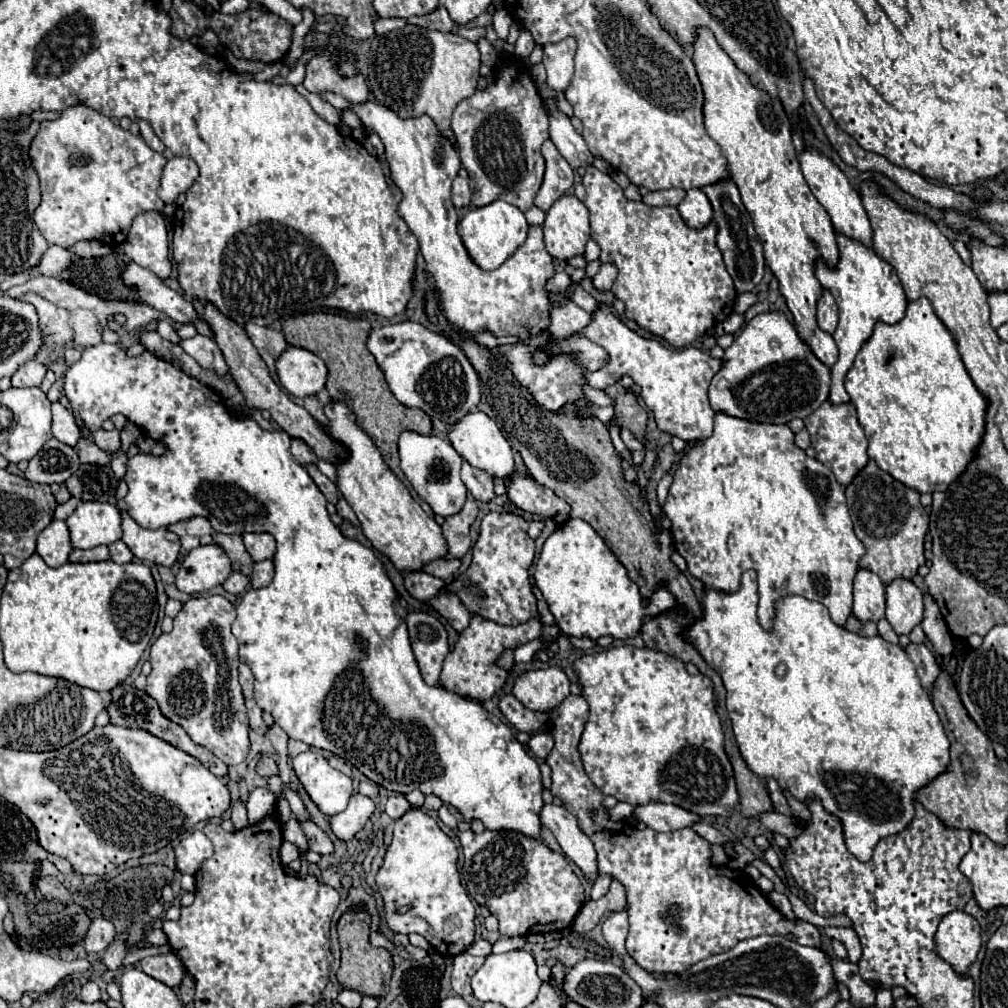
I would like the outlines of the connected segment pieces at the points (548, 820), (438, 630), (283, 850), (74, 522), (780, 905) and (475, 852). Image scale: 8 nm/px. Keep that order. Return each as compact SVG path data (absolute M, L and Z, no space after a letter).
M554 803L544 805L538 817L540 817L540 823L554 833L564 855L572 859L586 873L586 877L596 881L598 877L596 851L594 851L592 841L578 829L576 817L568 813L564 807L558 807Z
M424 611L408 613L406 623L410 631L410 643L424 681L428 685L438 685L444 657L450 651L444 625L434 615Z
M284 841L282 847L280 847L280 859L282 859L282 863L288 865L290 861L294 861L294 859L298 859L298 857L300 857L298 849L296 849L290 841Z
M84 501L66 519L70 527L72 547L92 549L98 545L110 545L122 537L122 515L112 503Z
M773 890L769 894L769 899L772 904L780 910L788 919L796 920L796 916L792 910L791 903L786 895Z
M464 831L460 833L460 843L462 843L462 851L464 851L464 865L462 865L462 875L464 875L464 881L466 881L466 887L468 887L468 893L472 895L472 899L478 903L478 905L486 905L490 909L492 915L498 917L498 923L500 923L500 929L498 933L504 935L504 937L516 937L516 935L532 935L532 933L550 933L550 931L562 931L562 929L568 929L576 917L576 913L580 911L580 907L584 905L584 887L580 883L580 879L576 877L576 873L572 871L568 859L562 855L562 853L556 853L552 851L544 841L538 841L534 837L528 837L524 833L518 833L518 831L484 831L484 833L474 833L474 831Z

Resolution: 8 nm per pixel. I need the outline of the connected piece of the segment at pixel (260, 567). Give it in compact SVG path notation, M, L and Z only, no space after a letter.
M270 559L254 563L254 571L252 571L252 587L254 589L270 585L272 577L274 577L274 563Z

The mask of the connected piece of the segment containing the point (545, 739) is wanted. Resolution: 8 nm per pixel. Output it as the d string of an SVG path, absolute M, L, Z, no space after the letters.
M534 735L534 737L530 739L528 747L530 747L530 751L532 751L536 757L546 759L548 753L552 751L552 747L554 747L554 739L552 739L550 735Z

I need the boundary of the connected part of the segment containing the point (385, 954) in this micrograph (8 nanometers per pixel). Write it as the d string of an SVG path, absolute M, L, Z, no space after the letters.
M350 905L346 909L346 913L342 913L342 917L338 921L338 941L340 941L340 949L342 949L342 965L336 973L336 977L342 987L380 999L388 993L388 985L390 985L390 977L392 977L392 955L384 947L370 945L370 939L368 939L370 921L372 921L372 915L364 909L364 905Z

